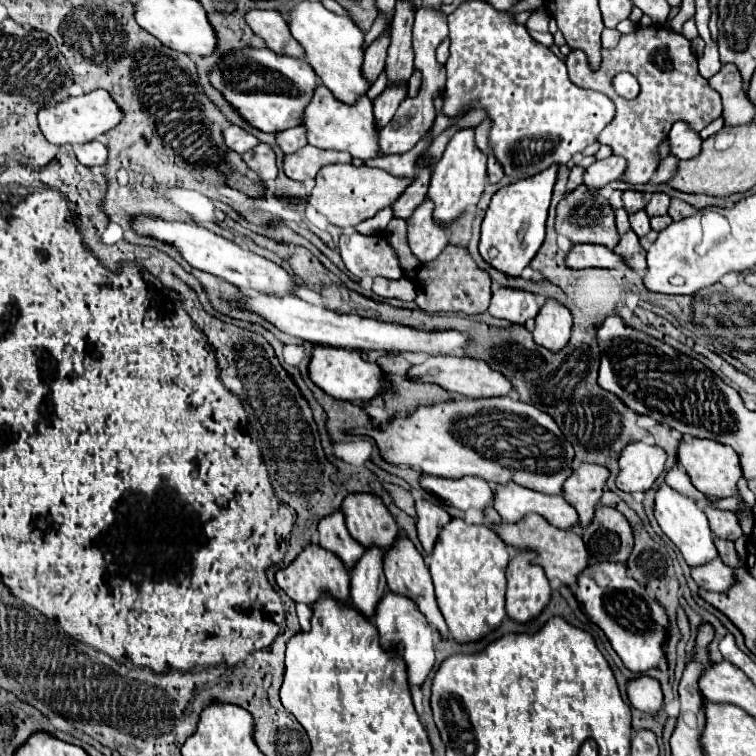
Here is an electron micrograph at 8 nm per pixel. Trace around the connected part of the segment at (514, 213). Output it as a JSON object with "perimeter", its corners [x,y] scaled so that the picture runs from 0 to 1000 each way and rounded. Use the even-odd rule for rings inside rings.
{"perimeter":[[[726,220],[726,225],[708,230],[705,235],[692,235],[679,243],[665,246],[649,262],[644,283],[636,299],[636,320],[634,333],[652,354],[687,365],[689,357],[702,347],[721,315],[721,291],[729,267],[729,254],[737,238],[739,220]]]}

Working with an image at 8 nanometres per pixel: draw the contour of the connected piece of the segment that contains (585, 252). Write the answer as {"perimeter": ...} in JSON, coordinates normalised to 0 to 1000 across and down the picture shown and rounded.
{"perimeter":[[[761,323],[750,336],[750,352],[769,357],[769,354],[813,354],[824,352],[819,336],[806,331],[803,325],[790,323]]]}

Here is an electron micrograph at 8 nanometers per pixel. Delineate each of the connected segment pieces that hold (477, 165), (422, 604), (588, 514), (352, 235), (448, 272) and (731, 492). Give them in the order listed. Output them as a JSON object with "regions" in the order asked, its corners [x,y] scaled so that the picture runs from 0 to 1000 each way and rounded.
{"regions":[[[[612,169],[599,177],[594,185],[583,212],[573,222],[570,243],[565,259],[575,267],[575,291],[597,296],[604,286],[610,286],[615,278],[631,272],[634,259],[642,249],[642,233],[644,233],[644,204],[631,196],[628,190],[628,169]]],[[[530,701],[520,717],[522,722],[515,722],[515,728],[509,728],[509,762],[512,762],[512,775],[515,780],[525,783],[525,786],[536,786],[541,788],[544,794],[552,796],[554,807],[565,815],[565,820],[583,836],[583,841],[594,841],[594,833],[591,833],[591,825],[589,825],[589,817],[578,802],[578,791],[573,786],[573,770],[570,770],[570,759],[567,759],[567,751],[560,741],[560,735],[554,733],[554,728],[549,725],[549,720],[538,712],[538,706]]],[[[774,611],[753,630],[753,638],[747,638],[745,656],[755,669],[761,669],[769,698],[784,688],[787,667],[798,653],[798,643],[803,632],[806,632],[806,622],[800,622],[800,616]]],[[[472,304],[459,307],[448,317],[451,341],[464,362],[472,368],[530,368],[533,357],[528,349],[528,339],[515,323],[509,310],[483,312]]],[[[594,325],[573,347],[562,347],[554,352],[552,365],[549,365],[549,384],[552,384],[549,402],[562,413],[634,415],[647,407],[649,368],[642,357],[636,357],[628,349],[618,328]]],[[[914,579],[911,585],[903,582],[901,590],[898,590],[898,614],[906,619],[917,643],[925,651],[930,651],[935,656],[946,656],[946,659],[978,656],[975,638],[983,630],[983,622],[978,616],[975,598],[967,590],[948,587],[943,582],[927,582],[927,579]]]]}

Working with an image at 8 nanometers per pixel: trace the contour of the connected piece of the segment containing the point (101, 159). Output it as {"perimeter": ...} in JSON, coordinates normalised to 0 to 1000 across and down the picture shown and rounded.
{"perimeter":[[[126,185],[126,188],[118,188],[118,190],[107,193],[107,196],[102,193],[99,204],[102,204],[104,214],[112,217],[112,220],[134,220],[134,217],[139,217],[139,209],[142,209],[144,201],[139,198],[136,188]]]}

